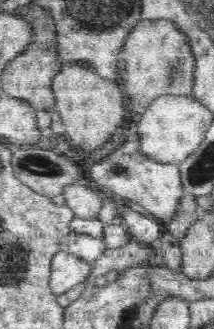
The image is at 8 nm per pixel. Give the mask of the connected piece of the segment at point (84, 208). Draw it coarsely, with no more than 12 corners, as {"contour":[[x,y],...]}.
{"contour":[[87,179],[62,190],[78,218],[97,218],[104,192]]}

